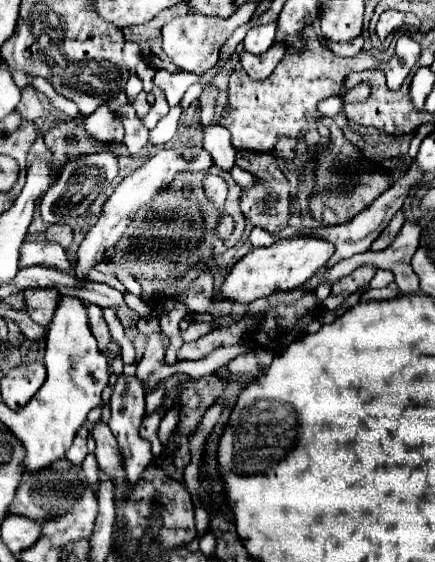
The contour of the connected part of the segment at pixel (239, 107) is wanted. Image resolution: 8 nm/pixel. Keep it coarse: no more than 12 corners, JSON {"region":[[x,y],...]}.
{"region":[[308,36],[266,80],[230,74],[218,124],[234,148],[268,152],[322,118],[352,70]]}

